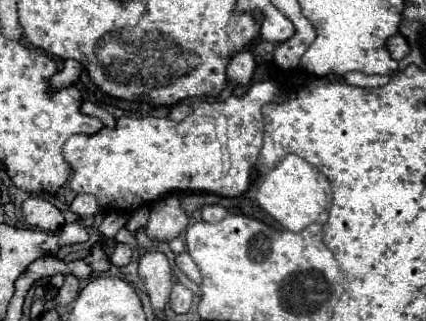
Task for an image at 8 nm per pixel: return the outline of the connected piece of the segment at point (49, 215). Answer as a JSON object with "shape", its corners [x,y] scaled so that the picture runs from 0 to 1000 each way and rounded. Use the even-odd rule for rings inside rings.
{"shape":[[[96,614],[59,620],[54,639],[49,639],[49,657],[54,657],[54,676],[68,701],[77,701],[87,713],[101,713],[101,720],[124,726],[153,695],[143,657],[124,632],[106,626]]]}

